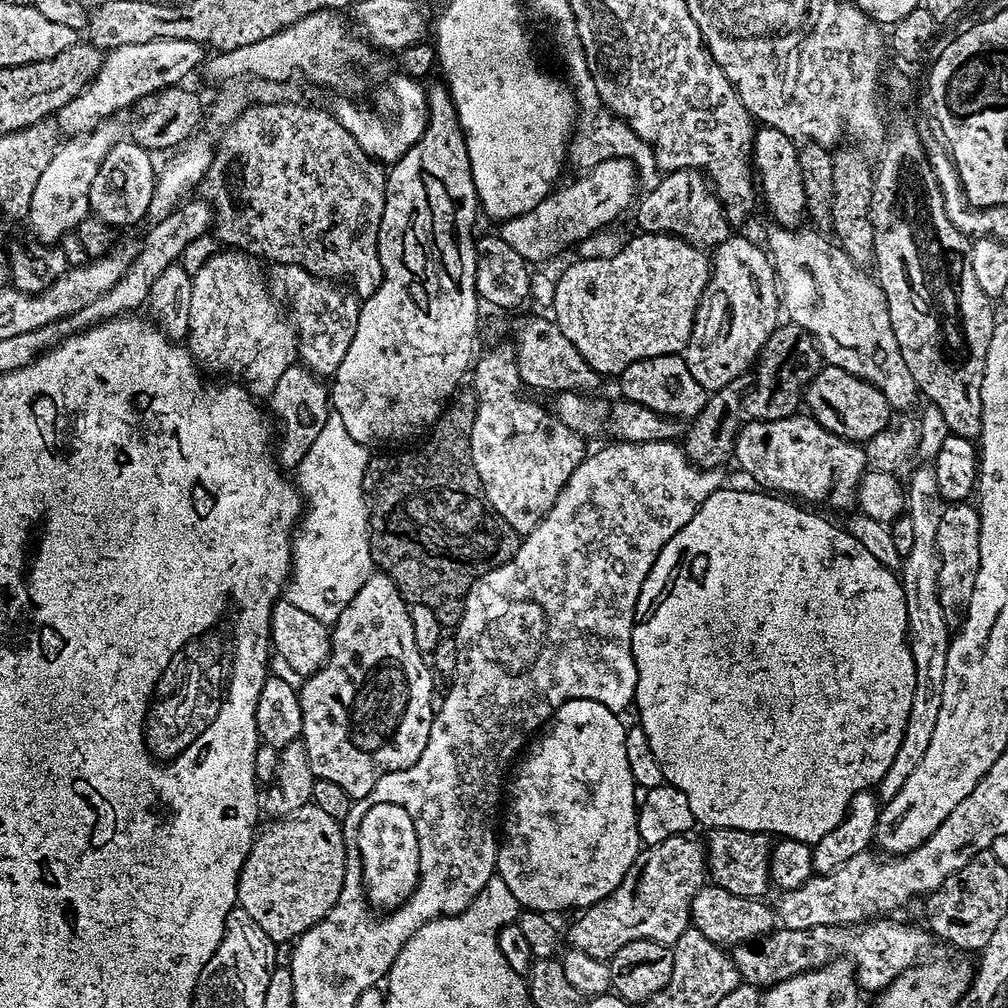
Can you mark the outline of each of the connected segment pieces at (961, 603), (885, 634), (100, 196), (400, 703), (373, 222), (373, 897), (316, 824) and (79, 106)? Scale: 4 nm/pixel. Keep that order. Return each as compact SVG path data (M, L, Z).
M948 502L942 510L942 522L938 522L936 538L938 561L938 598L945 610L962 610L974 594L974 578L978 578L980 561L980 514L972 502Z
M731 486L719 488L717 492L710 494L710 498L706 498L706 502L700 504L694 518L690 518L690 522L686 522L686 526L682 526L682 530L678 530L674 534L674 538L670 538L670 542L666 542L666 546L662 546L646 582L638 594L636 622L632 625L632 653L638 670L634 708L635 711L640 711L639 727L644 729L646 738L650 742L650 750L662 766L665 781L678 790L682 790L682 794L686 794L686 802L690 802L692 819L697 825L704 824L705 829L733 828L747 832L767 832L776 838L801 840L814 845L824 835L830 834L830 830L834 830L834 826L838 826L838 822L842 822L842 818L848 813L848 805L851 804L855 796L879 785L886 770L890 770L890 762L894 762L894 754L898 754L898 746L902 746L906 722L910 718L910 702L914 702L914 670L916 669L914 658L908 649L906 598L904 597L901 577L893 569L882 566L882 562L878 562L878 558L874 558L874 554L870 554L870 550L866 550L866 546L862 546L862 542L858 542L848 532L845 532L839 523L831 524L826 517L799 508L799 506L804 506L785 498L783 495L769 494L764 490L755 491L739 492L738 489L731 488Z
M117 142L112 149L105 154L103 160L101 160L100 165L96 168L96 173L94 174L94 180L90 182L90 192L88 194L88 207L90 209L91 215L100 220L104 220L105 223L111 226L119 226L118 224L136 224L140 219L143 218L144 215L148 212L148 207L151 206L152 200L154 204L154 197L158 192L158 172L157 169L152 169L152 160L153 157L150 155L147 148L142 147L141 144L137 144L135 142L127 142L128 144L124 144L125 142Z
M376 570L369 575L364 585L350 598L350 602L345 605L340 617L330 628L330 647L323 664L303 681L304 685L299 685L298 695L302 710L302 730L300 735L306 746L306 754L310 762L310 770L317 780L335 782L346 790L346 794L356 802L363 801L374 790L378 778L382 778L388 772L397 772L399 768L409 768L422 758L422 750L426 750L426 742L430 738L430 726L434 715L434 700L432 704L432 672L428 669L425 653L420 652L414 642L414 631L411 625L411 614L409 612L409 601L404 599L400 593L400 585L387 571Z
M260 104L257 108L248 106L229 128L232 129L225 134L224 145L215 149L210 165L210 180L212 176L210 202L214 209L216 236L224 243L221 245L249 253L257 258L266 256L270 260L277 260L280 266L296 264L299 268L306 269L312 276L329 282L344 282L344 279L348 279L347 283L351 291L360 298L370 297L377 292L380 289L380 283L384 281L384 270L378 246L378 230L384 209L385 165L379 160L369 158L362 150L362 146L358 146L354 134L350 134L350 130L346 130L346 126L342 126L342 122L338 122L331 111L323 112L320 108L303 108L300 104Z
M368 804L356 831L356 850L366 899L373 909L399 908L420 880L420 833L417 821L402 804Z
M311 802L295 809L296 820L276 820L255 833L248 856L236 879L236 903L266 934L273 945L295 941L306 930L313 928L322 917L338 902L346 874L344 857L344 833L341 821L330 818L323 810Z
M155 40L143 44L142 50L138 50L137 45L127 44L122 52L125 54L124 61L115 60L112 57L115 55L112 54L105 55L100 72L92 83L55 113L54 124L63 135L65 132L65 137L75 138L91 132L97 124L116 114L112 112L118 111L127 100L136 100L144 95L147 97L149 93L155 94L163 88L179 85L183 81L180 79L187 74L188 67L195 62L198 48L189 40Z

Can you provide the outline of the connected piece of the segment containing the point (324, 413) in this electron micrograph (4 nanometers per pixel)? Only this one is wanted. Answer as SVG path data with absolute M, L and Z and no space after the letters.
M297 362L282 370L282 378L274 385L270 404L273 416L271 419L274 424L276 419L276 424L280 427L280 448L278 444L274 455L285 469L295 469L312 445L314 433L322 430L326 418L330 415L329 385L315 372L305 368L303 363Z

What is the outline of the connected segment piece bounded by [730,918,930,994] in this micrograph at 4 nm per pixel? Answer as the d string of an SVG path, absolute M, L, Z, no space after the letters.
M873 919L863 925L865 928L861 932L856 933L835 924L814 926L810 930L790 930L780 926L763 937L758 946L748 942L735 945L731 949L730 957L736 964L743 983L754 984L761 990L767 990L773 984L780 984L815 968L823 968L825 964L845 956L854 965L857 985L865 993L876 994L894 978L898 978L898 974L917 963L921 959L920 951L927 946L928 940L930 941L929 933L923 927L920 929L912 924L899 924L896 920L887 924L884 920L887 919Z

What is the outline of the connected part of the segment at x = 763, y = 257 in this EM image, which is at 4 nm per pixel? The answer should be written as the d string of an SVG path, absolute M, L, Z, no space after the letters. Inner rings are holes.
M736 234L729 235L728 239L715 245L710 256L710 279L706 292L709 297L721 296L724 299L728 307L728 333L704 348L703 319L697 318L692 324L692 336L682 355L698 386L702 386L709 394L715 394L724 392L729 384L753 367L759 357L760 347L777 326L776 315L781 315L782 297L769 253L763 247L760 249L754 241Z

